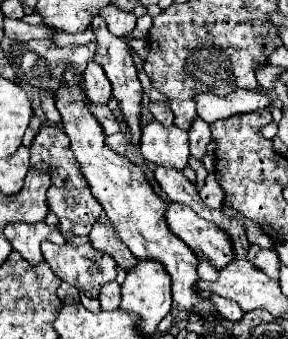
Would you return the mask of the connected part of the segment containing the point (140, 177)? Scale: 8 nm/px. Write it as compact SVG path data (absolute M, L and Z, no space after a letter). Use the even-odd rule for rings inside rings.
M65 72L63 76L63 86L55 92L55 104L61 114L63 130L71 142L71 150L81 166L81 172L85 180L89 182L91 194L99 200L103 206L105 214L113 222L119 238L127 244L127 248L137 256L137 258L155 258L163 262L165 270L173 278L173 302L181 310L189 312L199 312L201 316L207 312L215 312L213 304L209 300L199 298L195 292L195 284L199 280L195 266L197 266L197 256L189 250L189 246L179 240L171 230L165 220L165 208L167 202L163 202L151 188L151 184L145 180L145 174L141 166L133 164L125 156L113 152L105 144L105 130L101 124L97 124L97 118L89 112L89 100L83 94L83 86L79 76L73 76L71 72Z

